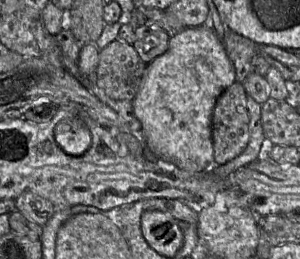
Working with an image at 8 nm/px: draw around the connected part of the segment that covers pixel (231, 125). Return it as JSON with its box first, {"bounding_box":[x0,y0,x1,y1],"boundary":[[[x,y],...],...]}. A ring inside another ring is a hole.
{"bounding_box":[212,82,249,165],"boundary":[[[234,82],[220,95],[212,114],[214,163],[223,165],[240,155],[249,137],[247,93],[240,82]]]}

